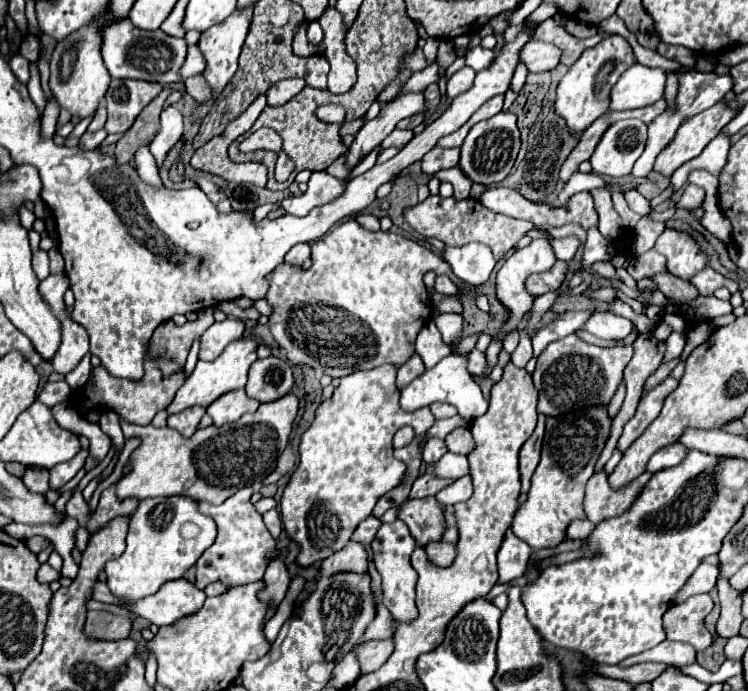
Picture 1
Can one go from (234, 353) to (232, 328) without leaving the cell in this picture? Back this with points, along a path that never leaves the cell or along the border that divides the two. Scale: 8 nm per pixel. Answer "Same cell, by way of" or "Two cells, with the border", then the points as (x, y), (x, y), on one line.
Two cells, with the border (199, 360), (216, 360), (225, 351), (225, 348), (227, 348), (229, 344), (232, 344), (233, 342), (242, 339)

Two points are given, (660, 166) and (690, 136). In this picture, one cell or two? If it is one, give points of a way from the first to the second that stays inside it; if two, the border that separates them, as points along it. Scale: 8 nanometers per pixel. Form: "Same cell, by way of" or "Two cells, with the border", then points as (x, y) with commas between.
Same cell, by way of (667, 154)

